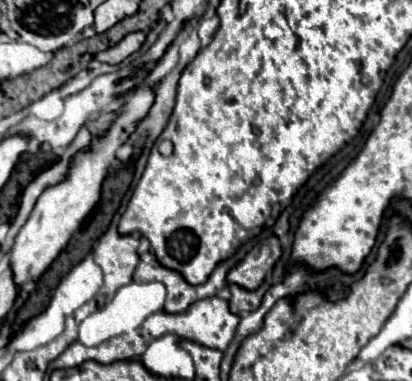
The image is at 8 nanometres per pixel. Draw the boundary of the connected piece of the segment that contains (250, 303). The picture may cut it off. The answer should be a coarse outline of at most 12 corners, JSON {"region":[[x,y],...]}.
{"region":[[266,281],[254,291],[230,285],[230,311],[246,315],[256,309],[270,289]]}

